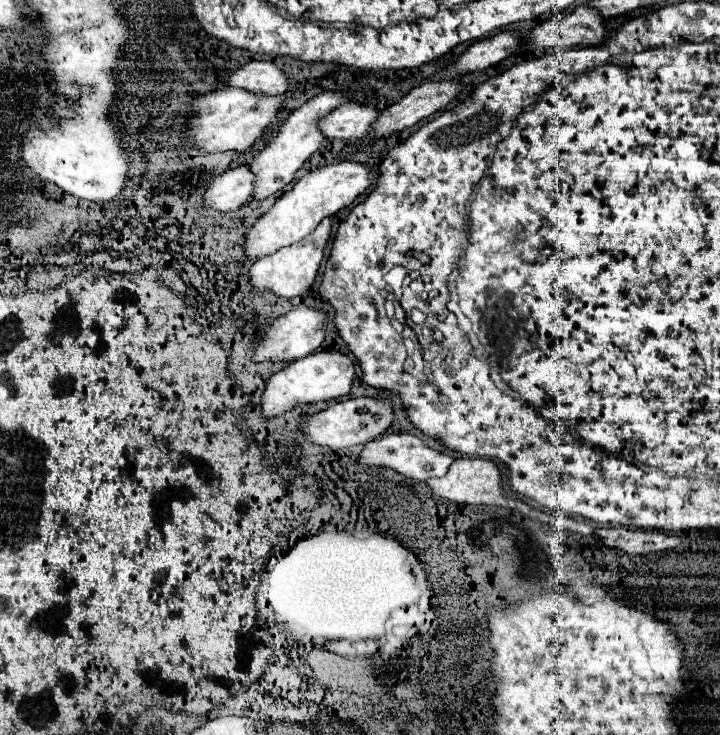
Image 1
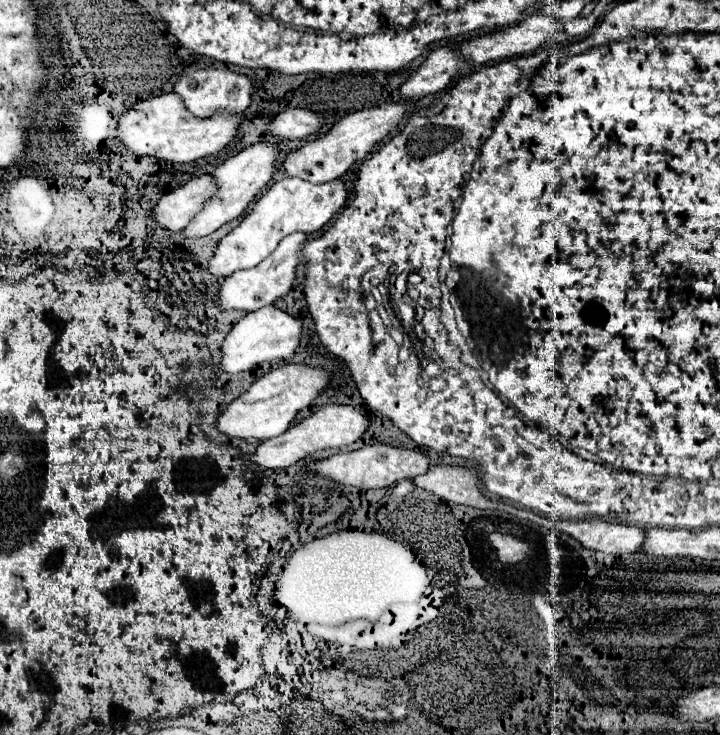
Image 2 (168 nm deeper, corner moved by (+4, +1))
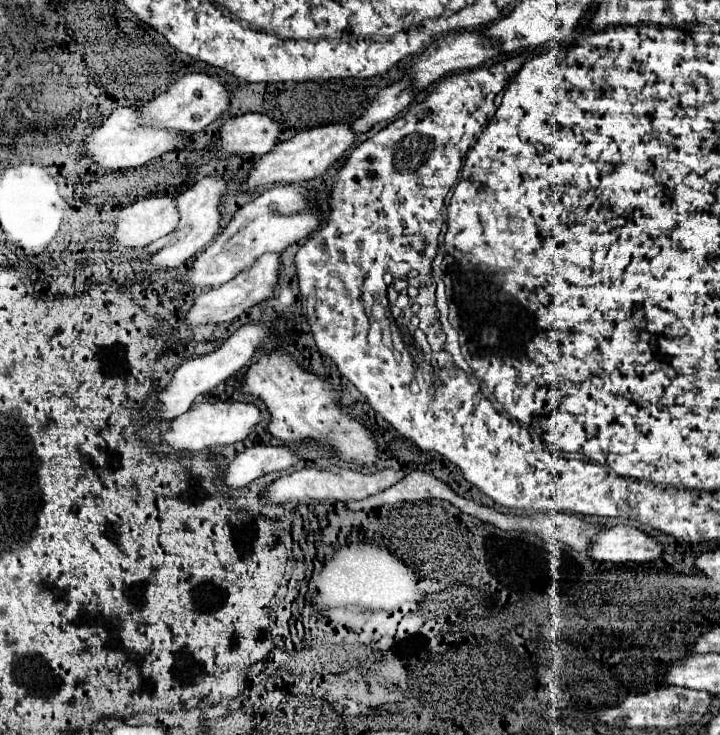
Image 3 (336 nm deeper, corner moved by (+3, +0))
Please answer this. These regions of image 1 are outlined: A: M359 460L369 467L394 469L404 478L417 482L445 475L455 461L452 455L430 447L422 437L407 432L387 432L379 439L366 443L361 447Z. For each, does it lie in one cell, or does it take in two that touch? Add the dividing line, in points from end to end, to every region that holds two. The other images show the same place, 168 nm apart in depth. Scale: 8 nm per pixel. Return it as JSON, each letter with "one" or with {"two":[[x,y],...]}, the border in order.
{"A":"one"}

